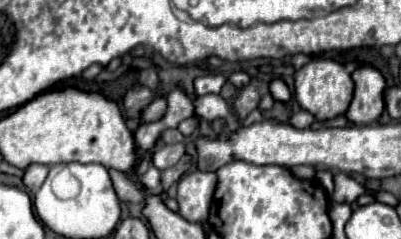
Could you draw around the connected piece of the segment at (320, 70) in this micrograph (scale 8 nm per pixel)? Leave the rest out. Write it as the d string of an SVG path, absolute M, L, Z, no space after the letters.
M331 59L311 61L295 73L295 99L301 105L301 109L313 113L315 121L329 121L339 115L345 115L353 99L351 75L337 61L331 61Z

